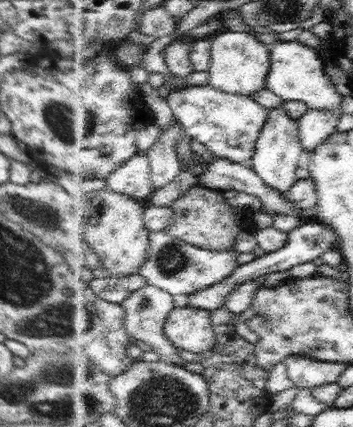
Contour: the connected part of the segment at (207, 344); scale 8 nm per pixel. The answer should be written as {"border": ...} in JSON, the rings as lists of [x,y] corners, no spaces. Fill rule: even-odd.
{"border":[[[191,305],[176,307],[166,325],[169,339],[179,349],[198,354],[211,350],[218,342],[213,312]]]}

